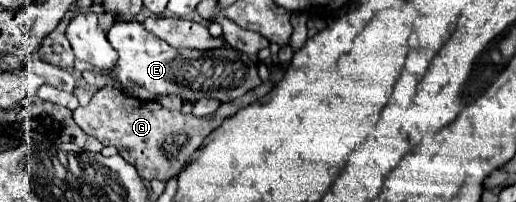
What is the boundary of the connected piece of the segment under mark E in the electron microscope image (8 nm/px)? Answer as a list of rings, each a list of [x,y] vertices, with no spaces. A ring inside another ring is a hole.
[[[116,21],[106,37],[118,53],[116,69],[112,69],[108,75],[128,97],[158,101],[158,97],[164,95],[180,95],[186,103],[196,103],[200,97],[214,97],[222,103],[228,103],[262,83],[258,77],[256,61],[232,49],[230,45],[212,51],[176,49],[148,33],[140,21]]]

